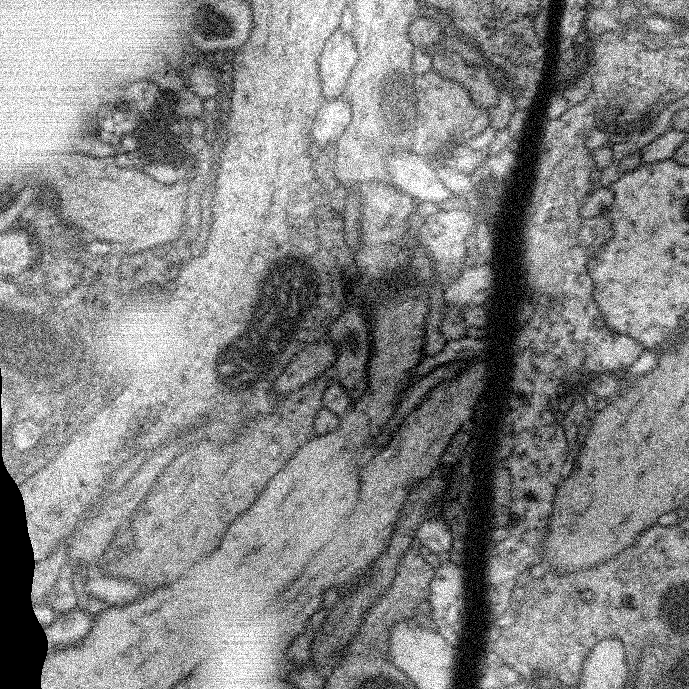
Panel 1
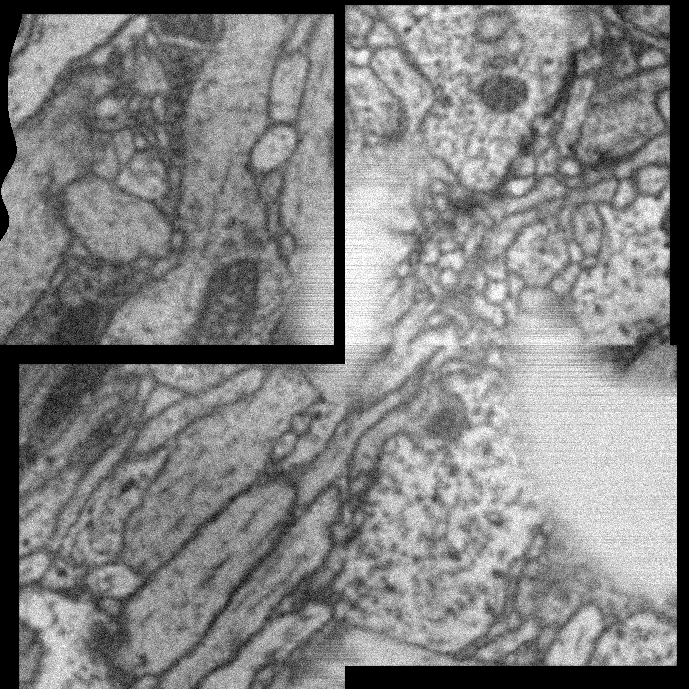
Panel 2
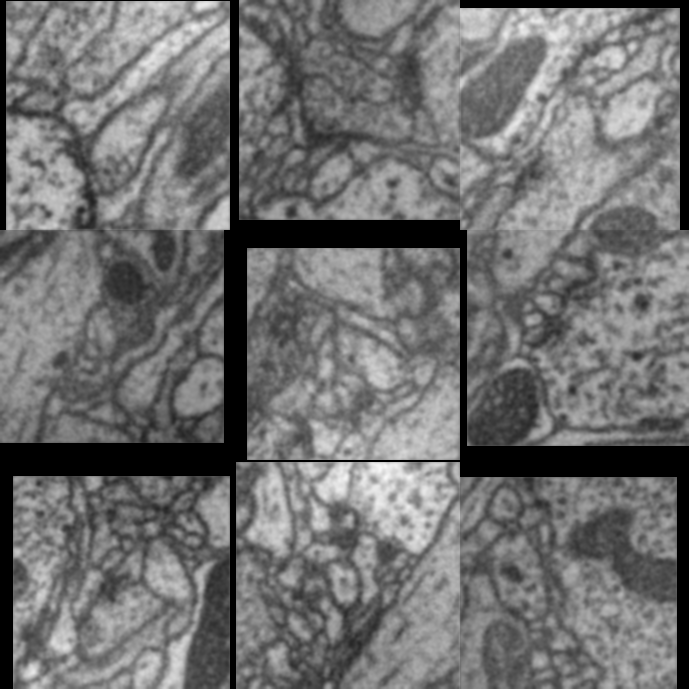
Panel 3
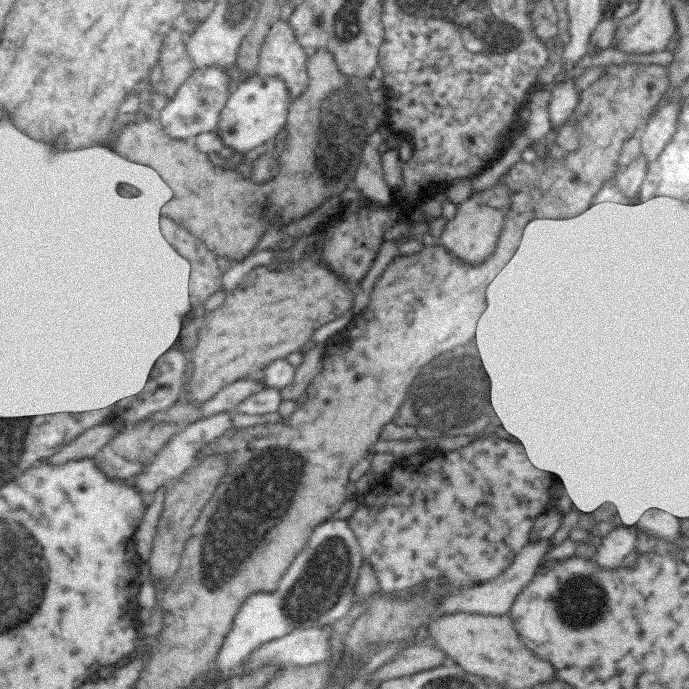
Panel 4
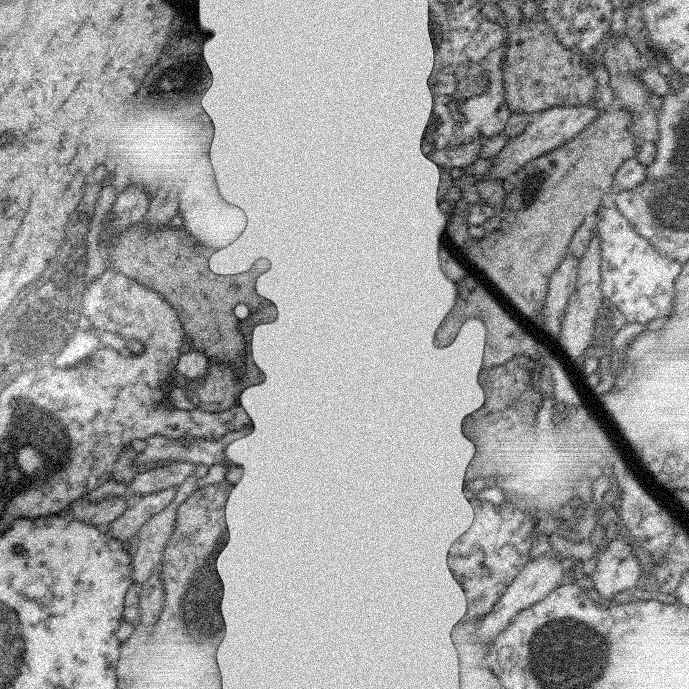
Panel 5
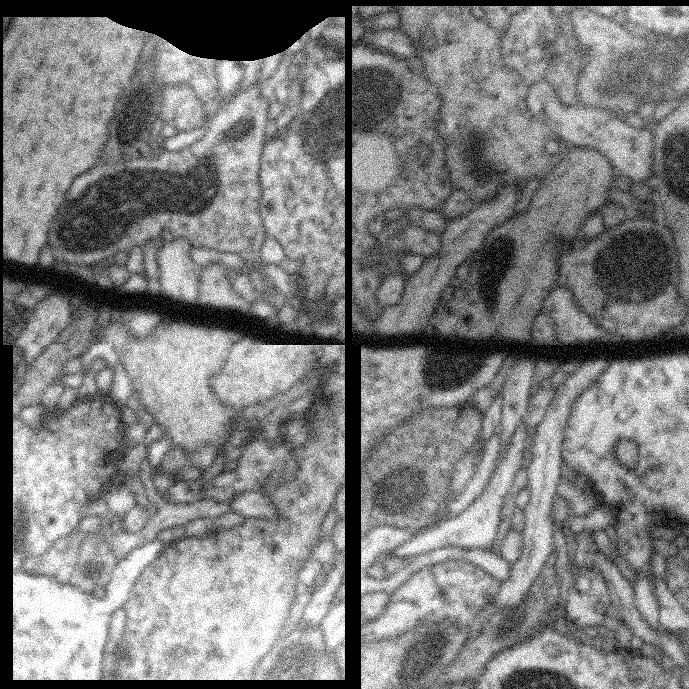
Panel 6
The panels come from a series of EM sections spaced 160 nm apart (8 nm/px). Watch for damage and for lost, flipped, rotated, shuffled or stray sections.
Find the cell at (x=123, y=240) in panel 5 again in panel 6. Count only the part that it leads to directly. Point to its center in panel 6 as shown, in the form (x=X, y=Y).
(x=171, y=356)

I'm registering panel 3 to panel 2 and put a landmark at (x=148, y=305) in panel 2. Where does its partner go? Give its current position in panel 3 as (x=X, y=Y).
(x=350, y=335)

